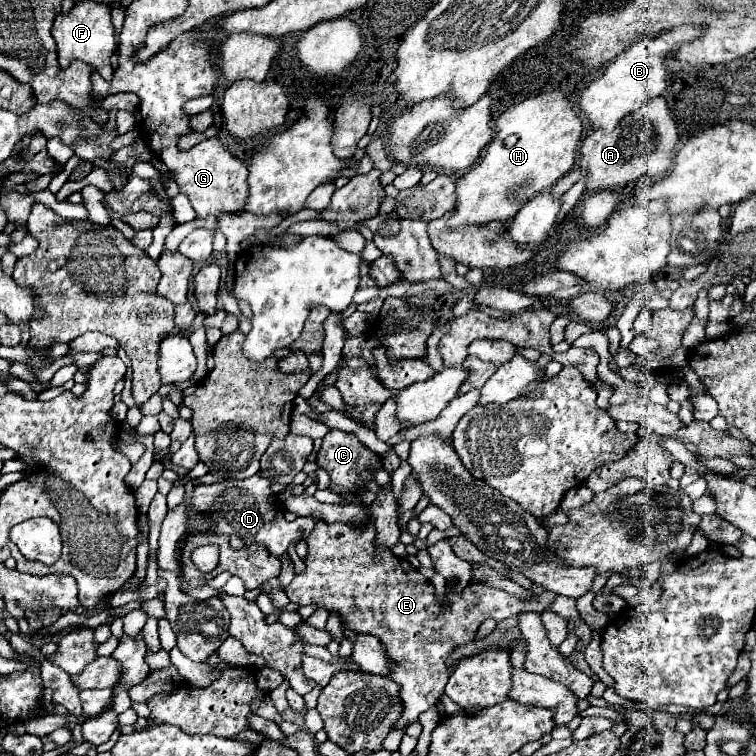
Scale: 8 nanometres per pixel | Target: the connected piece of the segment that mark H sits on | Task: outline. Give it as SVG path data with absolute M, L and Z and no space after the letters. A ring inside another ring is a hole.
M551 89L535 97L527 97L525 101L505 109L497 119L497 133L487 145L487 155L467 175L461 175L457 179L455 215L449 219L449 225L451 227L467 223L479 225L493 219L505 221L513 217L535 193L555 185L573 167L581 135L583 135L583 123L579 111L575 109L575 103L569 99L569 95L563 93L561 89Z

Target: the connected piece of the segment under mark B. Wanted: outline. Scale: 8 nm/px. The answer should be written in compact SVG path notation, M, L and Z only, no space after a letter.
M681 25L681 27L675 27L671 31L661 33L655 39L641 39L641 41L633 43L627 51L623 51L619 57L615 57L607 65L605 73L597 81L589 83L589 87L581 95L579 109L587 115L591 125L601 127L605 131L613 131L617 127L617 123L627 113L637 111L647 99L653 99L665 91L665 87L667 87L667 83L665 83L665 79L667 79L665 59L679 45L699 37L699 33L703 33L703 29L699 25Z

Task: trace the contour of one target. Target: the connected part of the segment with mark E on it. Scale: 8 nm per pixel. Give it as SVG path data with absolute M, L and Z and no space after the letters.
M315 521L311 537L307 537L307 571L305 575L295 575L285 593L291 603L325 607L343 627L381 639L391 661L391 679L399 683L399 697L403 701L403 717L399 717L395 729L405 729L421 713L439 703L449 679L449 653L455 645L471 641L483 619L493 617L501 621L519 611L541 613L557 597L551 591L543 591L531 599L519 599L503 589L469 581L463 591L447 587L447 607L443 607L429 579L411 567L407 559L395 557L389 549L375 549L373 539L373 521L361 529Z

